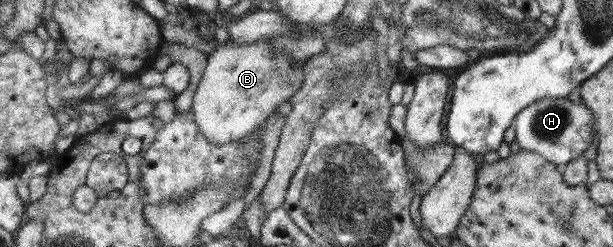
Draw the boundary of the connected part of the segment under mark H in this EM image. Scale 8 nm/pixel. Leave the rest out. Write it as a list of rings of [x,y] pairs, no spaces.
[[[566,98],[540,99],[514,119],[515,140],[521,149],[534,151],[559,168],[573,161],[592,143],[592,113]]]

